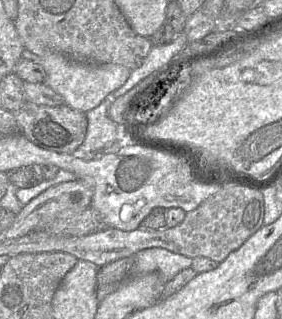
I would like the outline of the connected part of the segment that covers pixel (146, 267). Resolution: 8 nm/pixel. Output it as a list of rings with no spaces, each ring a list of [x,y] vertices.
[[[148,248],[133,256],[131,276],[157,272],[166,283],[181,270],[191,267],[192,259],[164,248]]]

